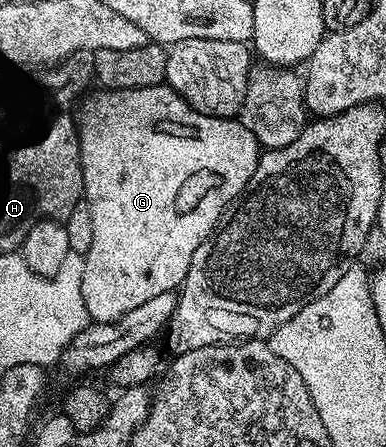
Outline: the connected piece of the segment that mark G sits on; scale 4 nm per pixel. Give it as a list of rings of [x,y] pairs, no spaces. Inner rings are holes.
[[[166,86],[103,90],[100,93],[100,96],[93,97],[84,106],[83,117],[80,115],[77,120],[83,162],[83,195],[86,203],[91,205],[94,232],[93,246],[85,253],[83,261],[82,294],[88,317],[94,323],[110,326],[125,314],[137,310],[141,302],[149,302],[149,298],[157,298],[157,294],[175,292],[182,285],[193,262],[193,254],[197,254],[199,247],[207,243],[212,233],[220,227],[225,213],[244,195],[245,189],[250,185],[255,167],[259,165],[261,145],[254,131],[238,124],[238,119],[206,116],[204,112],[198,112],[193,106],[189,106],[189,102],[185,102],[173,89]]]

